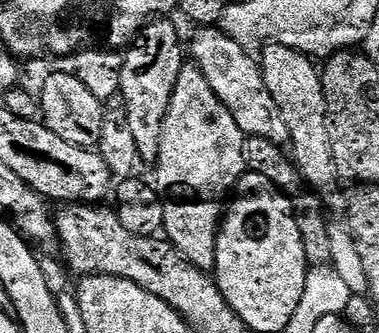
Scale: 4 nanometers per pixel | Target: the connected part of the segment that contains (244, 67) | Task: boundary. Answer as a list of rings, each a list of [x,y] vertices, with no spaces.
[[[203,27],[189,45],[189,57],[200,71],[209,79],[209,87],[229,107],[233,119],[237,119],[237,127],[247,137],[264,137],[274,145],[286,146],[290,142],[289,127],[285,119],[281,119],[281,111],[277,111],[277,103],[273,103],[273,95],[269,95],[269,87],[263,82],[263,71],[258,60],[250,57],[248,50],[239,45],[229,35],[225,35],[218,27]]]

